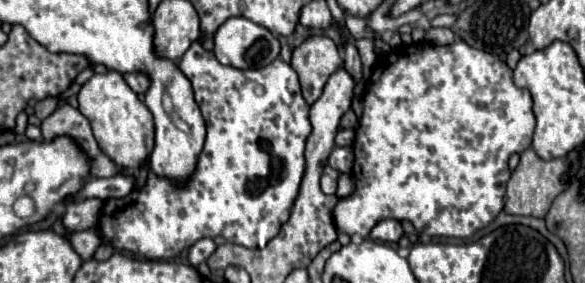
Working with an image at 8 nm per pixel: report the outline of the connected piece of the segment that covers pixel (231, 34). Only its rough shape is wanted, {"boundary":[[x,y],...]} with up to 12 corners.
{"boundary":[[229,18],[213,36],[225,66],[263,68],[279,40],[247,18]]}

